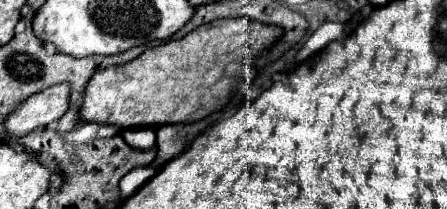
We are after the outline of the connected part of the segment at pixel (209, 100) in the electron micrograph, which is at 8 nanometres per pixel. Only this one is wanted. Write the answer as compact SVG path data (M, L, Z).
M250 17L216 19L182 39L144 51L130 63L96 71L84 89L78 115L84 123L114 125L122 129L200 121L226 105L238 80L252 83L252 78L226 74L228 65L253 63L253 71L256 71L257 59L280 35L282 31L276 25L264 25Z

